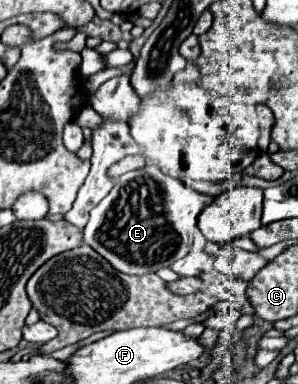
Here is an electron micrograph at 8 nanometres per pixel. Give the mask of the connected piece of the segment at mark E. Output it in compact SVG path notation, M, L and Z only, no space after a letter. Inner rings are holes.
M158 166L126 172L116 178L112 192L90 212L84 242L124 274L156 272L188 254L198 214L210 200L214 196L188 188Z

